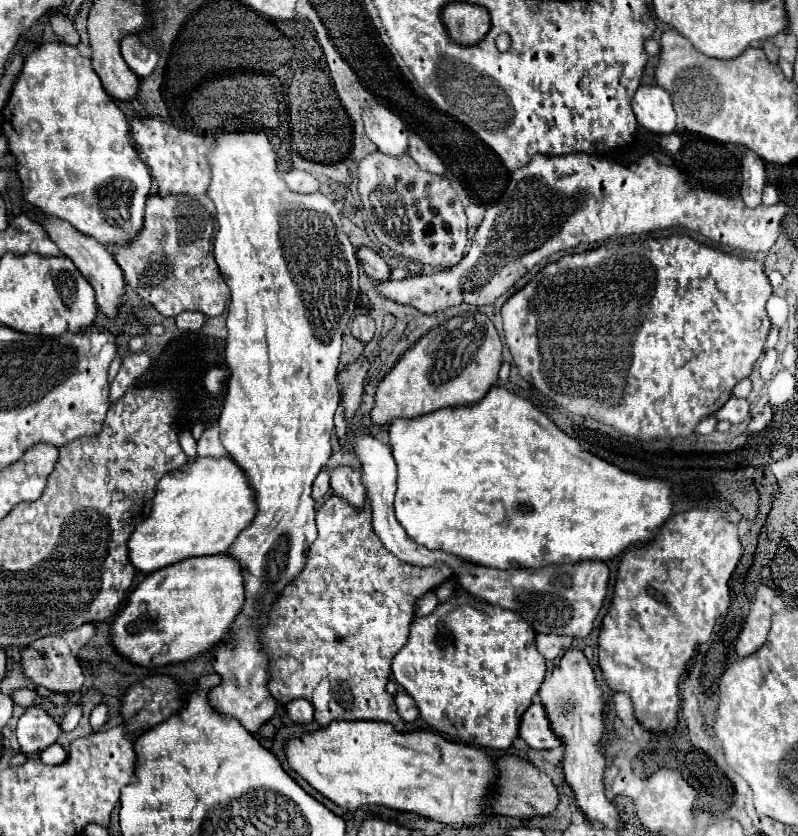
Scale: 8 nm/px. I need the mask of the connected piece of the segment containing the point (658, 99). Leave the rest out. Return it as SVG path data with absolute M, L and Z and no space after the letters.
M640 86L632 100L632 108L640 126L656 134L670 134L676 126L676 112L670 94L662 86Z

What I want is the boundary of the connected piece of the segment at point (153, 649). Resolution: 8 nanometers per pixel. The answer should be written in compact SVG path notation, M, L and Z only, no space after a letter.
M228 554L188 558L184 562L178 562L176 566L156 570L156 574L146 576L132 590L132 594L128 596L128 604L112 622L110 644L122 658L126 658L136 666L158 668L166 664L178 664L198 654L204 654L212 646L216 646L228 632L234 618L238 616L242 604L244 604L244 580L238 562L234 562Z

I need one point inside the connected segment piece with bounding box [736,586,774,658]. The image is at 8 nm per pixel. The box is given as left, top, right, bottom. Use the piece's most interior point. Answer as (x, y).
(753, 635)

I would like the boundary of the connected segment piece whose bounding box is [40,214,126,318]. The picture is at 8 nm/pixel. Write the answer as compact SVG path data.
M40 214L40 218L44 218L44 222L40 222L44 226L44 230L48 232L48 236L56 242L56 246L60 248L60 252L64 256L68 256L74 266L80 270L80 274L90 282L90 286L94 288L96 292L96 302L98 302L98 308L100 312L106 316L106 318L116 318L118 314L118 308L122 306L122 298L124 298L124 288L126 288L126 282L124 282L124 276L122 276L122 270L120 266L116 264L114 256L110 254L110 250L106 246L100 246L100 242L96 242L94 238L88 238L84 234L80 234L78 230L74 230L68 222L60 220L60 218L50 218L50 216L44 216Z

